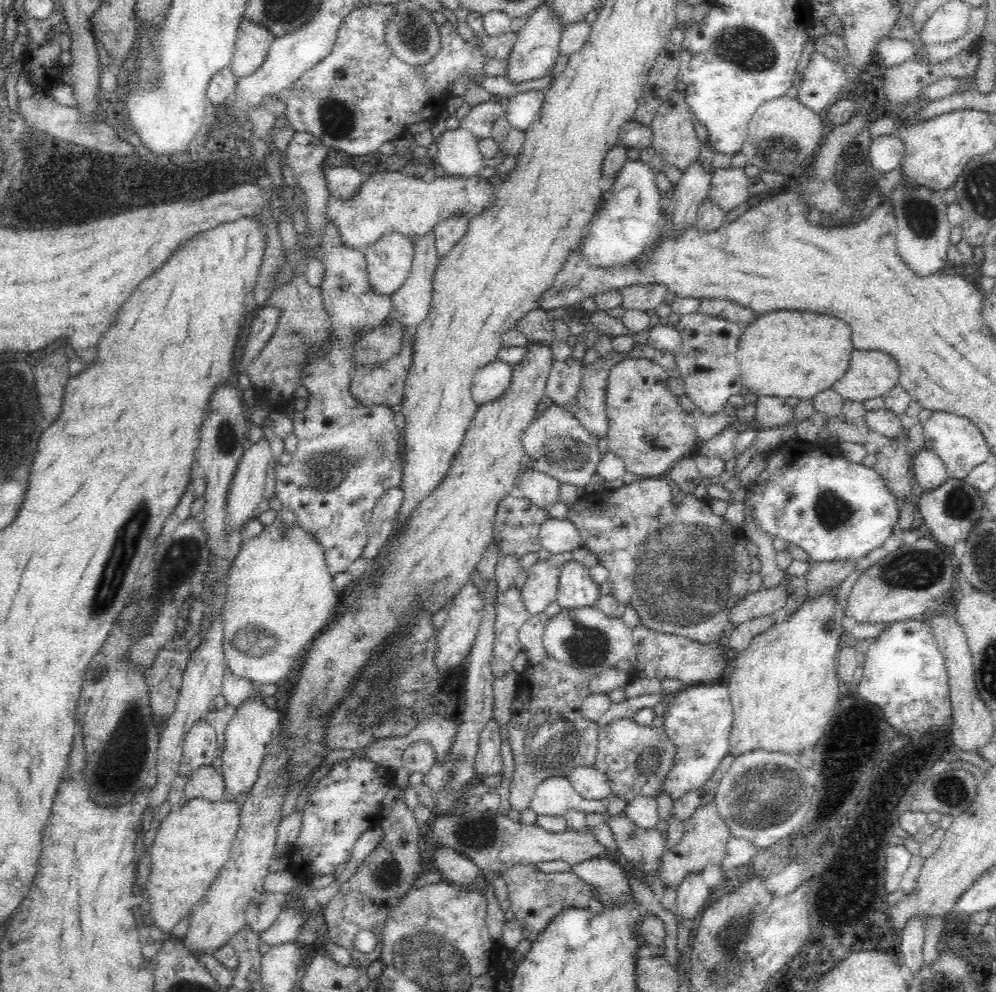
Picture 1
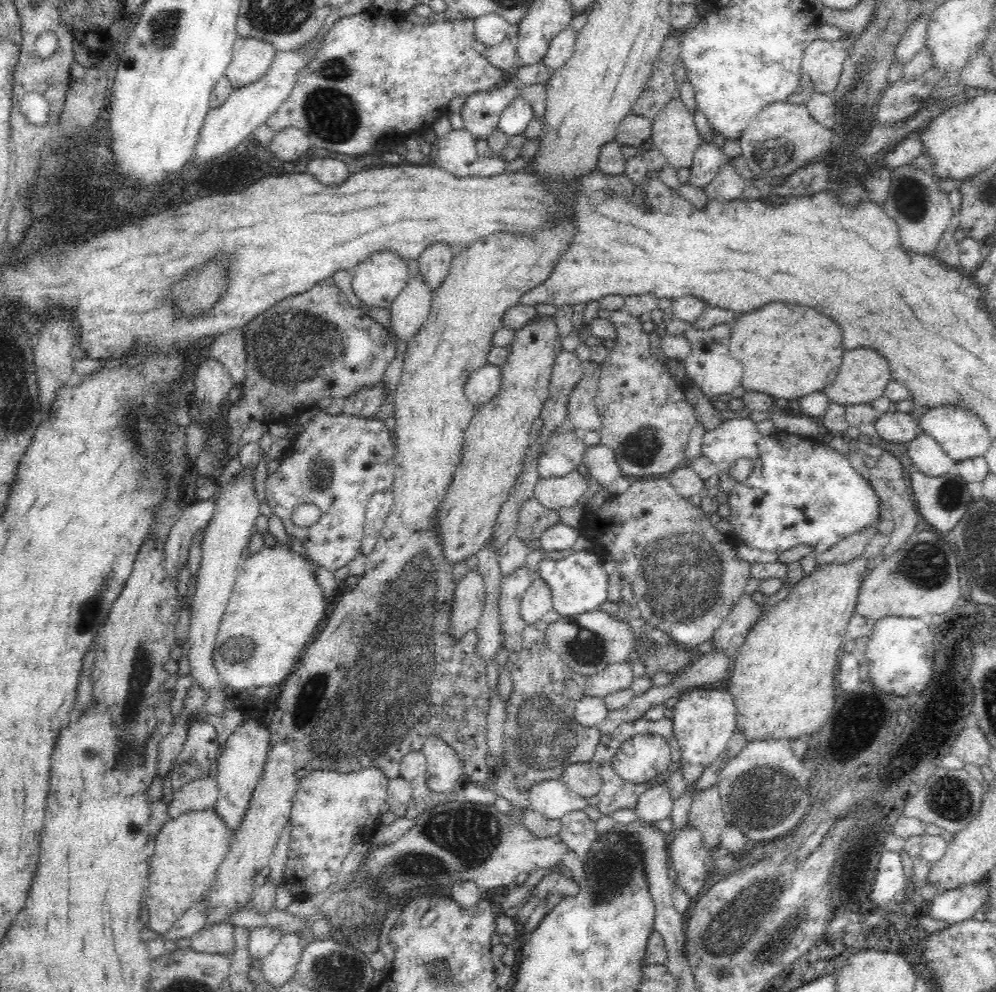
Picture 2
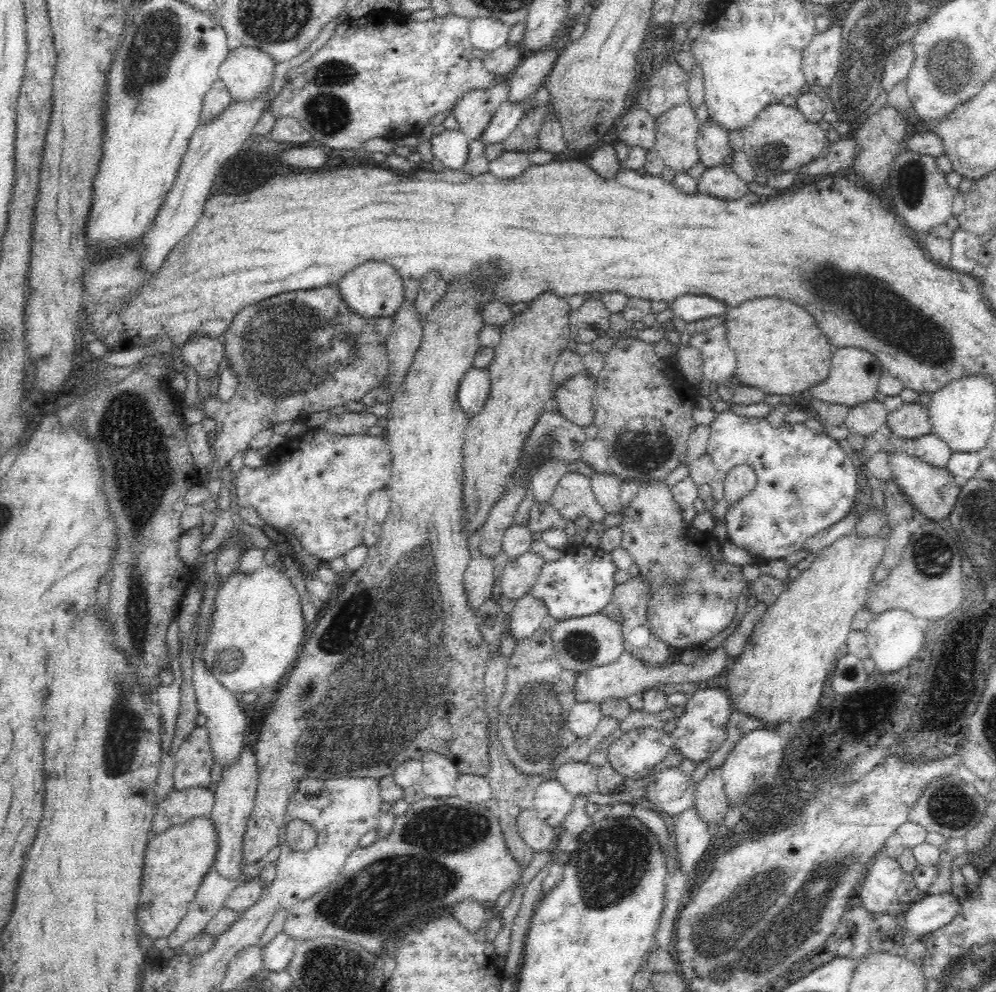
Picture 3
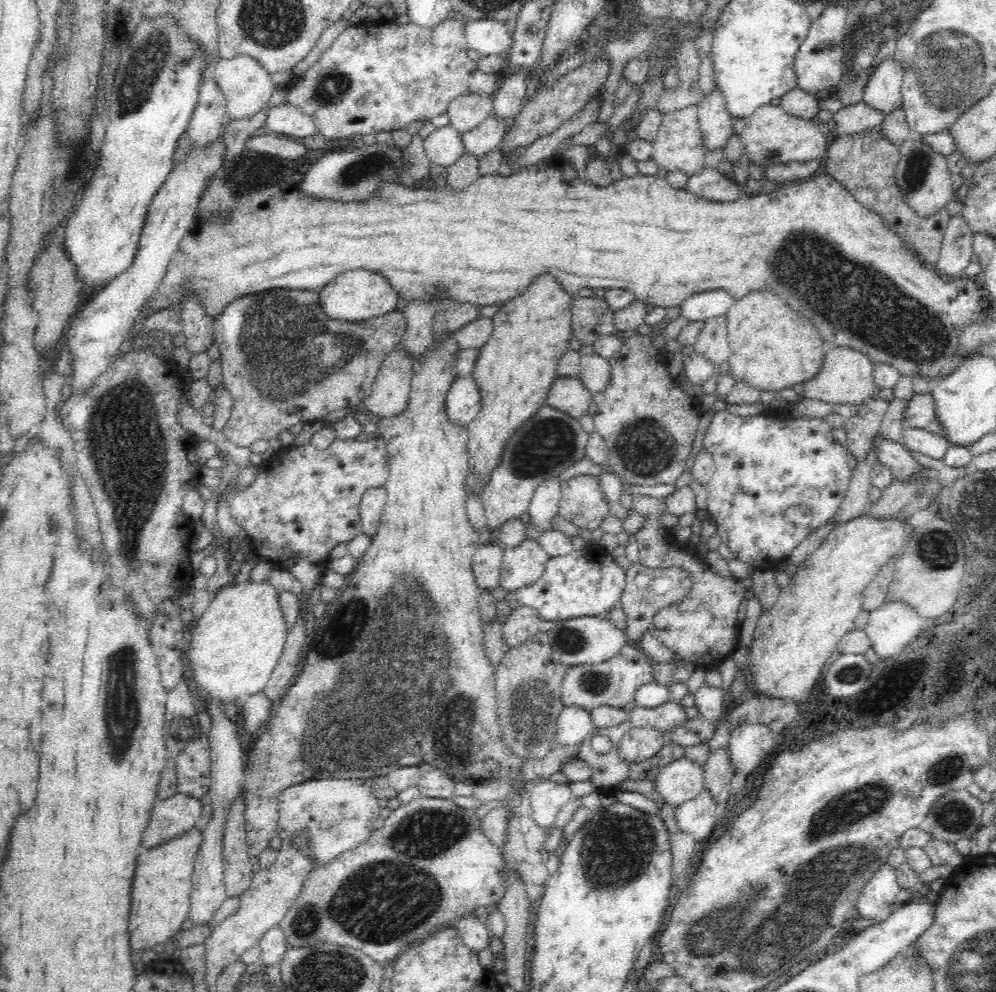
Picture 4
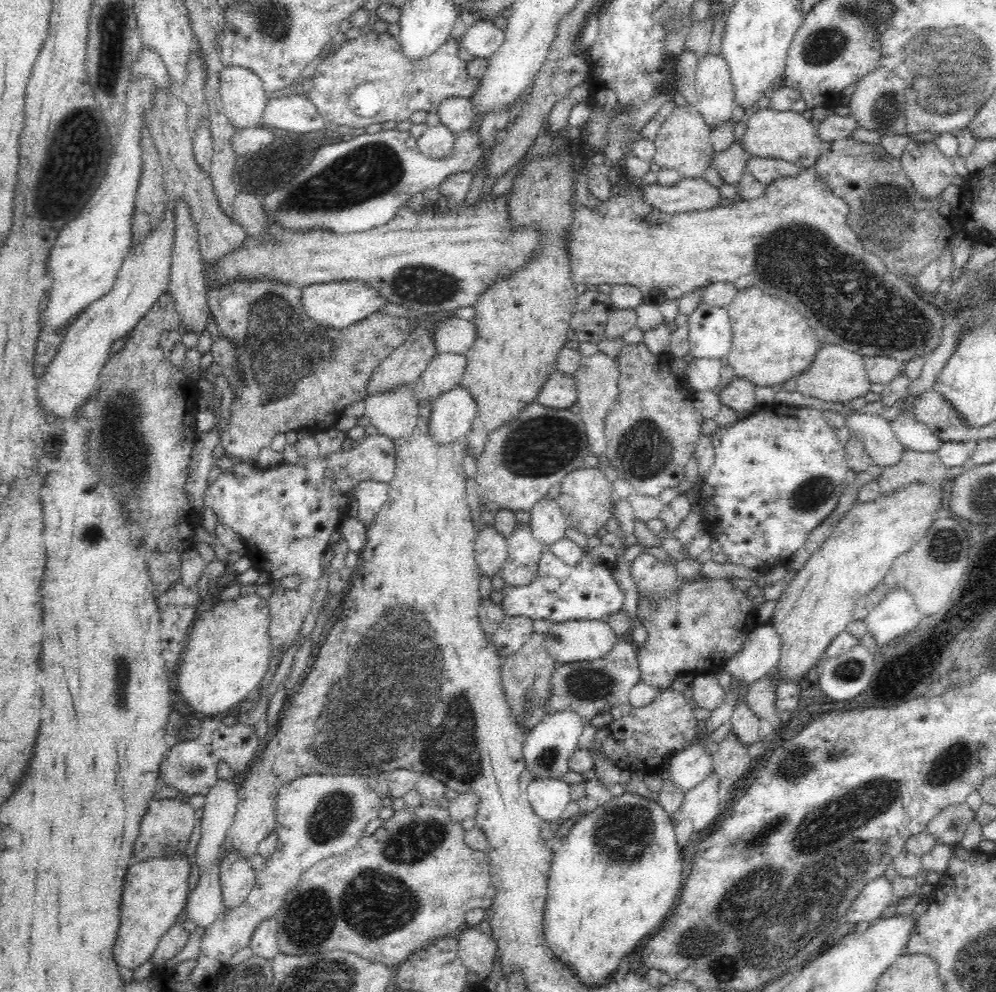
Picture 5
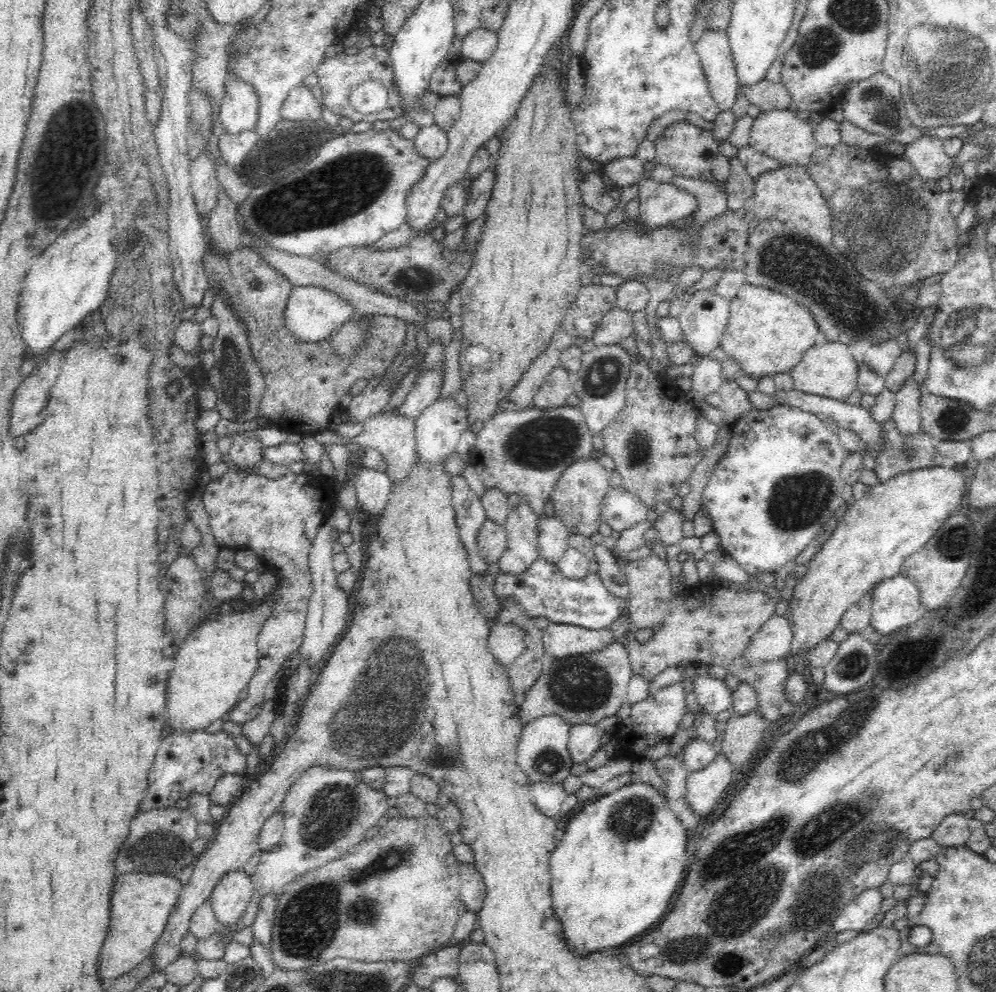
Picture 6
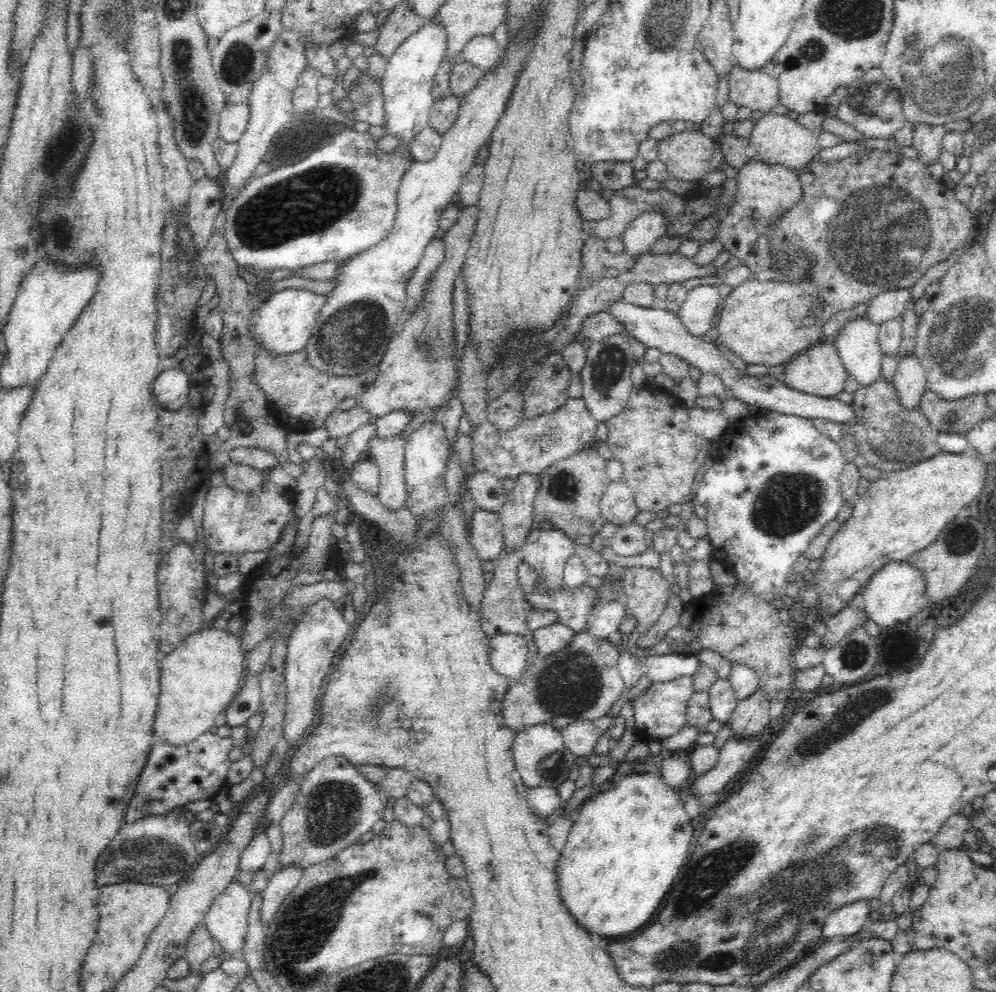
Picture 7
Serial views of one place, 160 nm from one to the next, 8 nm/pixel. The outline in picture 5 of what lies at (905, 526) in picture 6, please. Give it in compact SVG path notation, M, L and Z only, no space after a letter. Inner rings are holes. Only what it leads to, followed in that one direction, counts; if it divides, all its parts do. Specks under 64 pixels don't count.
M912 482L900 486L892 494L880 494L873 502L855 503L846 516L838 521L831 536L815 554L810 556L804 568L798 570L792 584L781 592L777 600L772 620L769 621L782 640L781 656L774 672L777 679L793 678L800 681L816 664L816 660L825 658L829 643L844 631L852 620L852 610L856 602L874 590L878 584L889 579L895 558L908 552L928 534L928 530L936 522L935 515L942 507L944 483L932 485L932 483Z

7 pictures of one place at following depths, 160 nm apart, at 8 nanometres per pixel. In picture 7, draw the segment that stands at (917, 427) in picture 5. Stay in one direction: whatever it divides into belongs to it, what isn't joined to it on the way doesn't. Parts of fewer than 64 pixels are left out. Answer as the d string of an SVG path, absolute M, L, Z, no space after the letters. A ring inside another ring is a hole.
M913 352L897 355L892 383L904 408L912 410L919 406L922 392L927 389L927 378L924 367Z

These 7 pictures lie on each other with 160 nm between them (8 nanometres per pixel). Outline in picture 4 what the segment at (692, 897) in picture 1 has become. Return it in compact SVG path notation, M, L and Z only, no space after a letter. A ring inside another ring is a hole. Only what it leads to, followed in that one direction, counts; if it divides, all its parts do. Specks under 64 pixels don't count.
M703 789L695 798L674 808L676 825L697 841L708 838L714 830L718 804L713 798L710 791Z

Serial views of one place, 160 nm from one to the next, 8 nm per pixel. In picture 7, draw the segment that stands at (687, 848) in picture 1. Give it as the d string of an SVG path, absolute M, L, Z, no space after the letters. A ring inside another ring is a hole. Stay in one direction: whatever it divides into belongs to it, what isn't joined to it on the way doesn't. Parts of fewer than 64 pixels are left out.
M758 686L748 698L737 700L737 707L729 720L733 734L739 738L752 738L760 734L770 718L770 699Z

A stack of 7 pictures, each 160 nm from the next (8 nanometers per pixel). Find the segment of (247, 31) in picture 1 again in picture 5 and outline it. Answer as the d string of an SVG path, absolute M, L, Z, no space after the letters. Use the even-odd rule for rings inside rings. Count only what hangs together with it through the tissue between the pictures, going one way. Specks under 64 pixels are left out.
M240 66L224 67L219 73L222 109L232 127L260 124L269 100L258 75Z

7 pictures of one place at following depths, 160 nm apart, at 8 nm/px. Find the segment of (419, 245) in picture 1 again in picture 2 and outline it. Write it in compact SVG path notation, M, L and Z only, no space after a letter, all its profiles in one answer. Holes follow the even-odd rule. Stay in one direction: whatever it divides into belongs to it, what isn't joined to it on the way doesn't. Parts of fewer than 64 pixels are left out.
M422 275L417 278L409 277L407 285L402 292L399 292L398 297L392 302L390 312L390 332L396 339L408 342L418 334L419 328L424 324L430 312L430 304L432 301L433 292L430 287L424 283Z

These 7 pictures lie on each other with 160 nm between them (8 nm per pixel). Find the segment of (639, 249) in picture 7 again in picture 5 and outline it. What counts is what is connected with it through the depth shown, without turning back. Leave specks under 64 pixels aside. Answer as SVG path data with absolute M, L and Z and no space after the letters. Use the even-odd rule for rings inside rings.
M681 178L672 186L658 183L640 187L642 199L664 214L680 214L695 210L708 210L723 203L718 188L704 178Z

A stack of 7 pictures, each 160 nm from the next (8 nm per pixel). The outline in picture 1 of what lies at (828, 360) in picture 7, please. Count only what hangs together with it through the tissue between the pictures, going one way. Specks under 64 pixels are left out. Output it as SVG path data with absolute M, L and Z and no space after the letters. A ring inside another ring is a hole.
M853 349L848 370L831 389L845 401L863 403L869 398L882 397L899 384L898 363L879 350Z

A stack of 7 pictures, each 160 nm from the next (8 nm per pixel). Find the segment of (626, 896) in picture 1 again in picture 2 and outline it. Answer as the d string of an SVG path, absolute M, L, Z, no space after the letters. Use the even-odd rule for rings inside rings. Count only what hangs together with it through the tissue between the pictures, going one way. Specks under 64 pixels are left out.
M573 810L560 819L559 836L568 850L586 858L592 840L596 838L595 821L583 810Z

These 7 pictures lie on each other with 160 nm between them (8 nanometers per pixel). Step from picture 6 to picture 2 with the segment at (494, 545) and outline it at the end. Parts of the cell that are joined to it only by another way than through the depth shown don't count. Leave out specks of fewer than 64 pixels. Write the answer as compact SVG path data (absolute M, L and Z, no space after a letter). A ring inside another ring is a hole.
M478 568L468 569L456 586L452 605L449 632L454 639L475 630L484 608L485 596L484 577L478 573Z

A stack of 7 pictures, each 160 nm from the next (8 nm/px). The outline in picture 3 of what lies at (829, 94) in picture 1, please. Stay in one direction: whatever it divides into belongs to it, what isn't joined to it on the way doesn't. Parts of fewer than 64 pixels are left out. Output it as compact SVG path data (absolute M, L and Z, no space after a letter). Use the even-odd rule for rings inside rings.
M832 21L827 30L818 31L804 48L801 71L808 85L828 90L834 83L840 67L842 38L840 24Z

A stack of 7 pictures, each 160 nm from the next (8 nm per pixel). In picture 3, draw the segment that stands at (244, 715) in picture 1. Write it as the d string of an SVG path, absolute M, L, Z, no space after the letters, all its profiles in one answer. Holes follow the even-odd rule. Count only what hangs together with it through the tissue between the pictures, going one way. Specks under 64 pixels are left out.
M250 745L243 746L239 752L238 760L222 770L222 779L217 784L215 791L215 803L210 812L216 836L218 848L215 856L215 869L220 876L228 880L243 878L243 838L246 832L249 818L255 803L259 770L256 767L254 749Z

